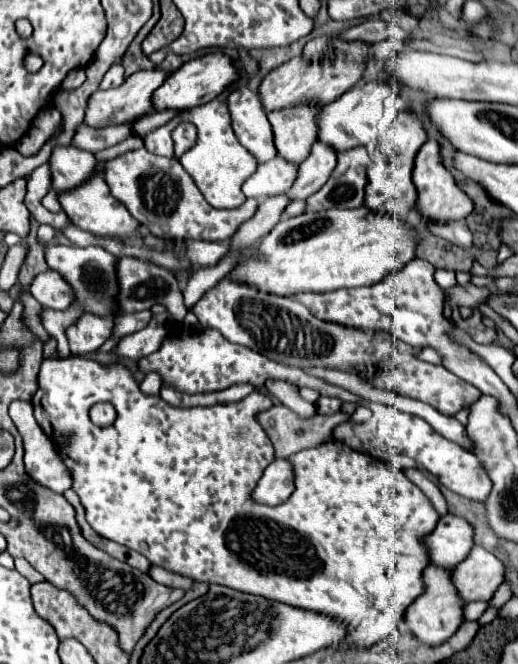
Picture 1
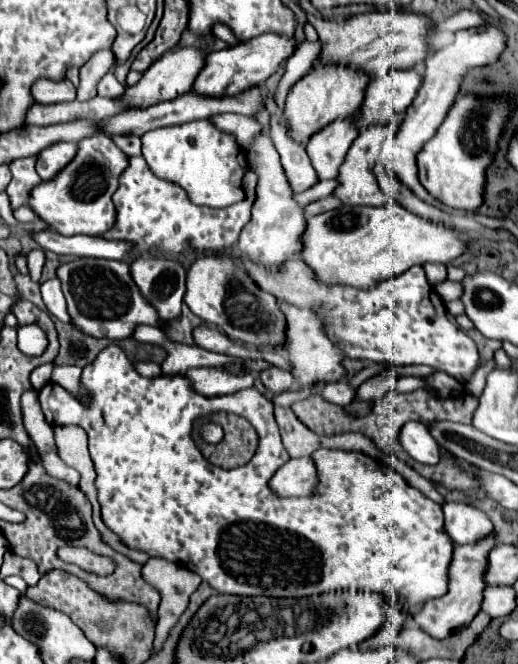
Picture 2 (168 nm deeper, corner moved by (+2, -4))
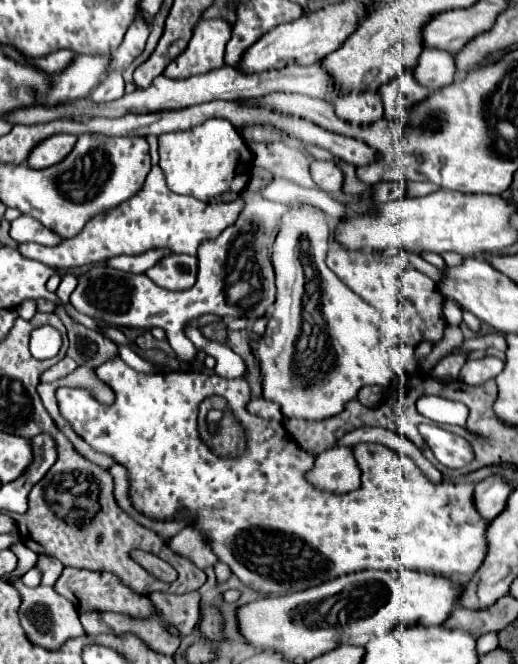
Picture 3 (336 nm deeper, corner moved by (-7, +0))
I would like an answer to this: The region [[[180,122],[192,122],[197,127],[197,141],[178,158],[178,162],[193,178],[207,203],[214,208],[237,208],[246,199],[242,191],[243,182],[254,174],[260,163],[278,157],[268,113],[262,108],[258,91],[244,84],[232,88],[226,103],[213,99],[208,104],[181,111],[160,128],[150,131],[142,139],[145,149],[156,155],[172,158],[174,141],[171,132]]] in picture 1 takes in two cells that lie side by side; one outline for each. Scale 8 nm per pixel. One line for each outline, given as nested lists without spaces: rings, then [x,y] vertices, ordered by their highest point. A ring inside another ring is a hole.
[[[236,85],[227,96],[233,133],[246,150],[257,157],[258,163],[278,157],[268,113],[262,108],[258,91]]]
[[[216,98],[209,101],[208,104],[200,104],[194,108],[181,111],[172,120],[156,130],[150,131],[142,139],[145,149],[156,155],[172,158],[174,156],[174,141],[171,132],[180,122],[192,122],[197,127],[197,141],[181,158],[178,158],[178,162],[193,178],[195,185],[209,205],[217,209],[237,208],[246,199],[242,191],[243,182],[251,174],[254,174],[259,163],[257,157],[247,151],[233,133],[226,103]]]

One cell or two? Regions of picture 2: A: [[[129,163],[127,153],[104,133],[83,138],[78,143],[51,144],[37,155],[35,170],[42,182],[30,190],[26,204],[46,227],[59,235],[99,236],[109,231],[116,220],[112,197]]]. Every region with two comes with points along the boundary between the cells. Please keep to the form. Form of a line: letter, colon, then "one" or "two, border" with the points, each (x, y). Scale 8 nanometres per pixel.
A: two, border (78, 143), (74, 156), (53, 176), (42, 181)

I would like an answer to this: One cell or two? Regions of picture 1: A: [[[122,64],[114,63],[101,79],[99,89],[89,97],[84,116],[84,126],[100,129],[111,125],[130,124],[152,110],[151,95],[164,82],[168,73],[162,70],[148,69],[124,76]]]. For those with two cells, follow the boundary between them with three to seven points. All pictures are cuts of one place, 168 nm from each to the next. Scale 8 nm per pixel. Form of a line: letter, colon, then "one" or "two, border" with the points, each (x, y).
A: two, border (126, 77), (116, 87), (99, 89)

